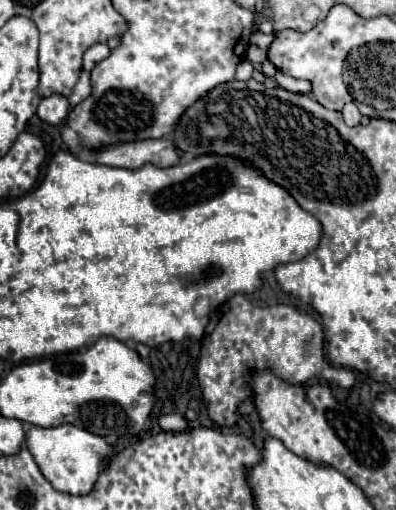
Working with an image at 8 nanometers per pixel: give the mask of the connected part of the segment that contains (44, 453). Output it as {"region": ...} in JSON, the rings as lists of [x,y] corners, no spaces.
{"region":[[[62,424],[56,428],[30,426],[26,430],[26,448],[36,458],[36,464],[40,466],[44,478],[48,478],[48,482],[52,482],[56,490],[68,494],[88,494],[108,456],[112,456],[112,446],[106,444],[104,438],[72,424]]]}

